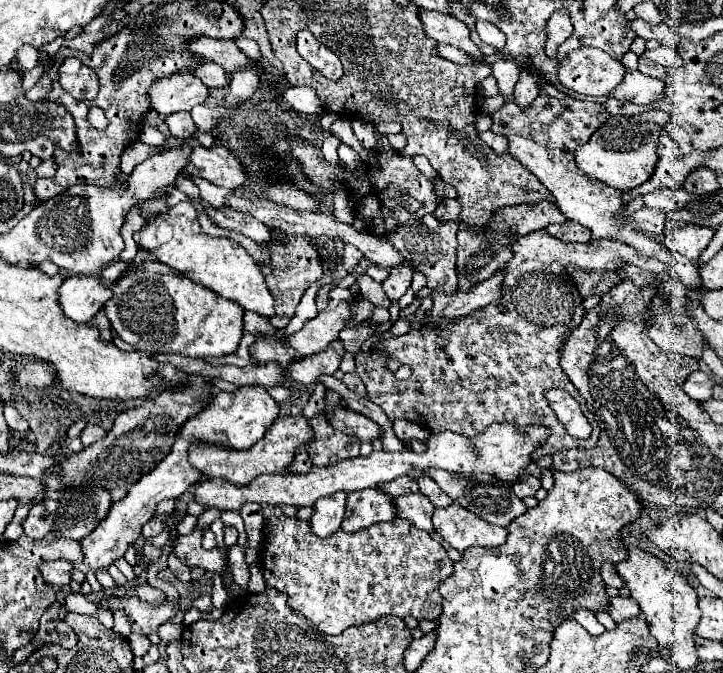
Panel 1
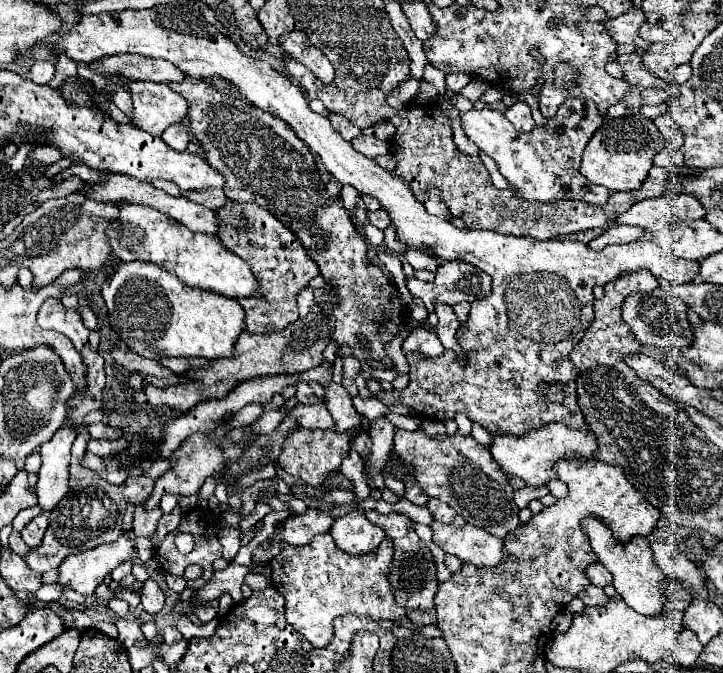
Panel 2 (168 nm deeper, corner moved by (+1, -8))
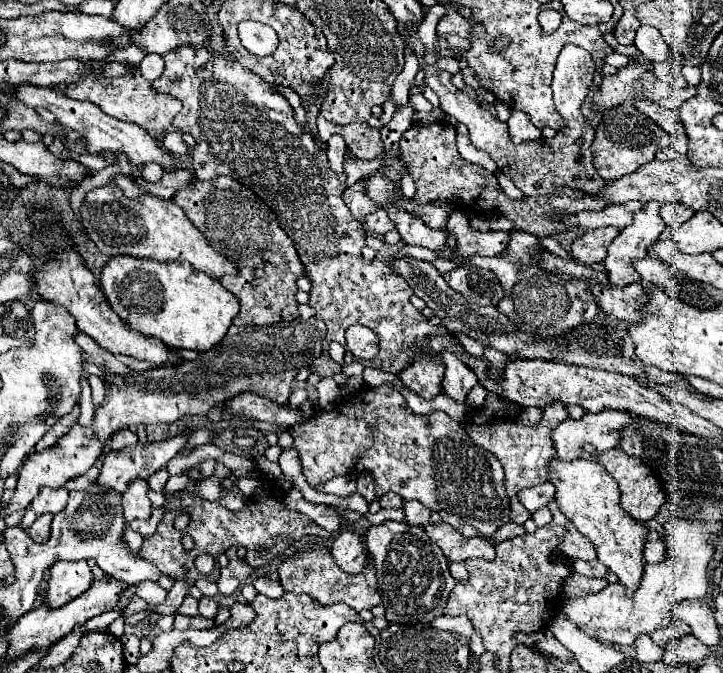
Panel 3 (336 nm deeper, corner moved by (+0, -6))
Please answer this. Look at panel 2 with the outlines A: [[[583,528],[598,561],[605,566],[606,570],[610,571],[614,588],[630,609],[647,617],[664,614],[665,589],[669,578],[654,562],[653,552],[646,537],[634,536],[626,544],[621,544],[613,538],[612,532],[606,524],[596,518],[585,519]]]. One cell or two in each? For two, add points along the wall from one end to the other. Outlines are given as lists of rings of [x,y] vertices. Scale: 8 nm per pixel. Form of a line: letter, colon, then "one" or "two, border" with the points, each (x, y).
A: one

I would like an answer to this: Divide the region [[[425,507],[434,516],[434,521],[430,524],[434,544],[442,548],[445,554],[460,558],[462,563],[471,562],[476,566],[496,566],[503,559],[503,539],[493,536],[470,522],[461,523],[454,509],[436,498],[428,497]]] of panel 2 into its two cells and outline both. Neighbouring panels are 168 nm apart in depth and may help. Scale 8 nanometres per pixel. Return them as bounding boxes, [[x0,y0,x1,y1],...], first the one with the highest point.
[[425,497,461,526],[430,520,503,566]]

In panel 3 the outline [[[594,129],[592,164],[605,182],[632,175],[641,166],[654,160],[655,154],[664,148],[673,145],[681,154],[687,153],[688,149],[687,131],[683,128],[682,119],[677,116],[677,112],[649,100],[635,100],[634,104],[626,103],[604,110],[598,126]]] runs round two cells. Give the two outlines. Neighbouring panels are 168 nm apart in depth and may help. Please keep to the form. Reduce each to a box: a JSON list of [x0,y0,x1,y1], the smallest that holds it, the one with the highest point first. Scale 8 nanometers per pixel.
[[634,100,688,154],[591,104,673,182]]

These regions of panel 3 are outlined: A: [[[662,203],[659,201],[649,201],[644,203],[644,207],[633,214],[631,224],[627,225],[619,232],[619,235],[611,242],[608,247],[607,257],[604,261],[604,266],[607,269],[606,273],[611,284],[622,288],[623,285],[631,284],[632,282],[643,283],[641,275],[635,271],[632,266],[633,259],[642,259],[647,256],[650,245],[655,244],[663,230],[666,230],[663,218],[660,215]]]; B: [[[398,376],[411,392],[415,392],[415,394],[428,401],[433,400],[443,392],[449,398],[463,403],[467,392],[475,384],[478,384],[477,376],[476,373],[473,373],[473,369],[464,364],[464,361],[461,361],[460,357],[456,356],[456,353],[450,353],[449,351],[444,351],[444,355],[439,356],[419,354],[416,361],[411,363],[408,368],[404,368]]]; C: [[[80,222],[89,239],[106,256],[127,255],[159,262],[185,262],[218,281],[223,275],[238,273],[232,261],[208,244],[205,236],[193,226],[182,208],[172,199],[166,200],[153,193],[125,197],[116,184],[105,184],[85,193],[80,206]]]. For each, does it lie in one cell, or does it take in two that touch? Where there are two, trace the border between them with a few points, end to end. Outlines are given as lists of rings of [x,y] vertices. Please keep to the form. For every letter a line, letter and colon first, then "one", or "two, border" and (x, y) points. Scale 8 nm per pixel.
A: one
B: two, border (441, 355), (440, 357), (444, 364), (441, 380), (442, 391)
C: one

